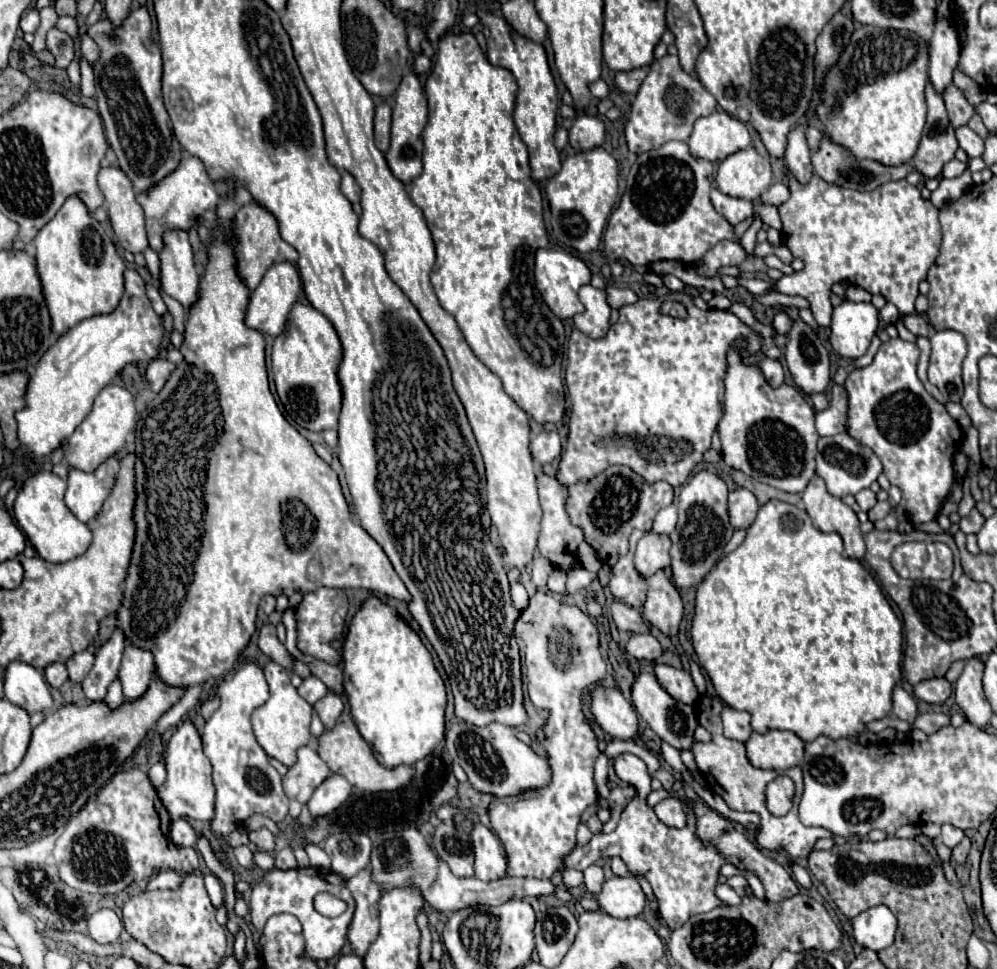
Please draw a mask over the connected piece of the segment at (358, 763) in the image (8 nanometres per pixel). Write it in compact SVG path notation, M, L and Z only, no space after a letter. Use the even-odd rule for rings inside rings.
M343 712L335 724L333 730L327 730L319 740L317 740L319 756L325 760L325 764L331 768L331 772L345 776L355 788L363 792L397 792L413 784L415 772L413 766L395 766L395 768L385 768L377 762L373 756L371 746L361 738L353 718L349 712Z

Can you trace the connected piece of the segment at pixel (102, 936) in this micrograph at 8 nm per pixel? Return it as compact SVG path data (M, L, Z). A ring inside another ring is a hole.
M101 908L89 918L89 936L99 944L109 944L119 940L121 932L123 932L123 922L111 908Z

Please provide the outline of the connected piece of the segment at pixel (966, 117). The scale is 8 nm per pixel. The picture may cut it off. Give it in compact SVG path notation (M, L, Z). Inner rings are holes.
M951 84L951 86L947 88L947 92L943 94L943 100L945 100L947 112L949 112L951 126L953 126L953 128L967 126L967 122L969 122L971 116L975 114L975 108L963 98L963 94L961 94L953 84Z

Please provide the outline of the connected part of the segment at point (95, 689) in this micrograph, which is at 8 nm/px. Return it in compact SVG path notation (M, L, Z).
M115 628L105 644L101 644L95 652L95 666L81 682L83 694L89 700L103 700L107 694L107 686L119 674L119 660L125 648L125 636L121 628Z

